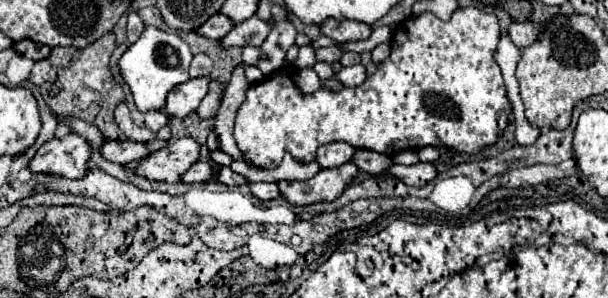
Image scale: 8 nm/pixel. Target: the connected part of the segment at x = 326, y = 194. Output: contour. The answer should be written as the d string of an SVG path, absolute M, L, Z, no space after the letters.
M346 163L336 169L322 169L316 177L308 181L278 181L276 185L290 205L306 207L318 201L338 199L356 173L358 167L354 163Z

